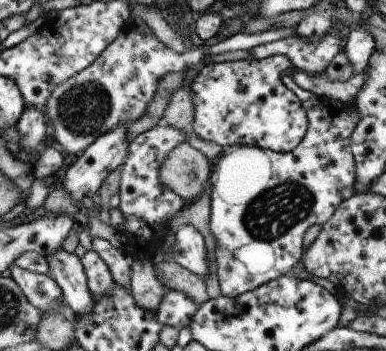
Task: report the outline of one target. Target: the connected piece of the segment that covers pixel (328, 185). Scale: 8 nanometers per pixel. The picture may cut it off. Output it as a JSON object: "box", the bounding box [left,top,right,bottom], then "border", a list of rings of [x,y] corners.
{"box":[209,74,359,297],"border":[[[289,74],[282,76],[283,84],[292,90],[304,106],[308,130],[303,140],[288,153],[276,153],[251,145],[225,147],[213,161],[209,181],[212,186],[210,228],[215,237],[217,280],[223,295],[233,297],[287,275],[302,259],[303,234],[312,224],[328,221],[342,200],[342,188],[353,188],[356,164],[350,138],[359,115],[356,108],[337,99],[303,90]]]}

